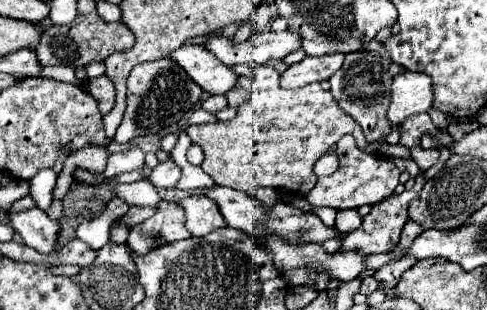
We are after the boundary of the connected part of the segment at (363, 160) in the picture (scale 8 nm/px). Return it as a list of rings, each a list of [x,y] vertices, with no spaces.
[[[347,134],[337,142],[337,158],[339,168],[331,176],[323,176],[317,180],[315,188],[307,194],[307,200],[311,206],[331,206],[335,210],[347,210],[347,208],[359,208],[363,204],[377,204],[385,198],[389,198],[399,184],[399,168],[395,162],[379,152],[365,152],[359,150],[353,136]]]

